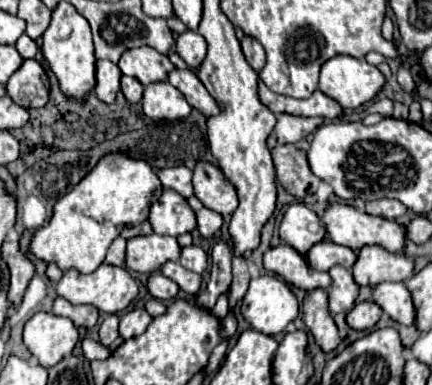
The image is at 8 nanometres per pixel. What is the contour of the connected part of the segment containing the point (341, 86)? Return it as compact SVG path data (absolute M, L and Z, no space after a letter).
M336 55L328 59L320 69L320 91L330 99L334 99L336 103L340 103L342 109L358 109L360 105L372 101L382 91L382 87L384 87L384 75L380 73L378 67L348 55Z

